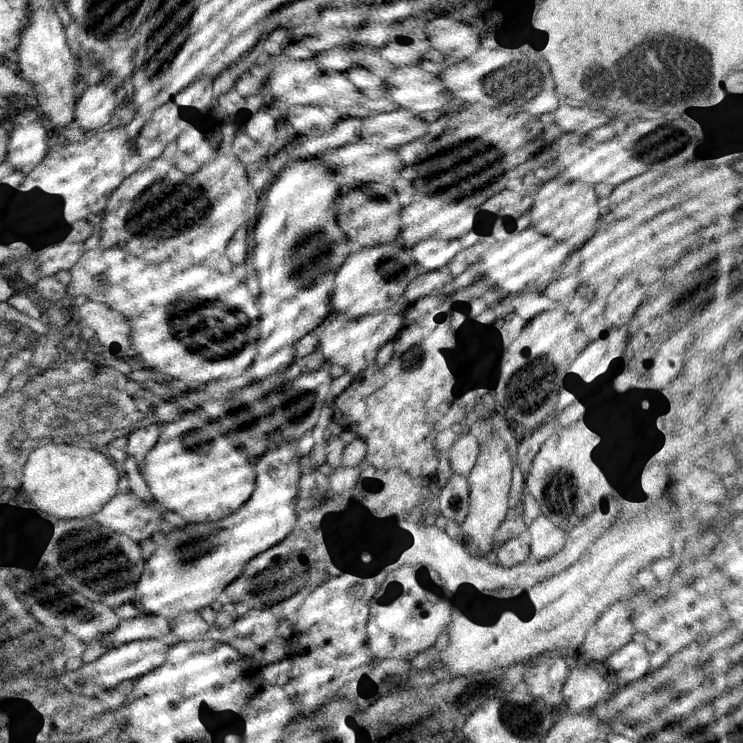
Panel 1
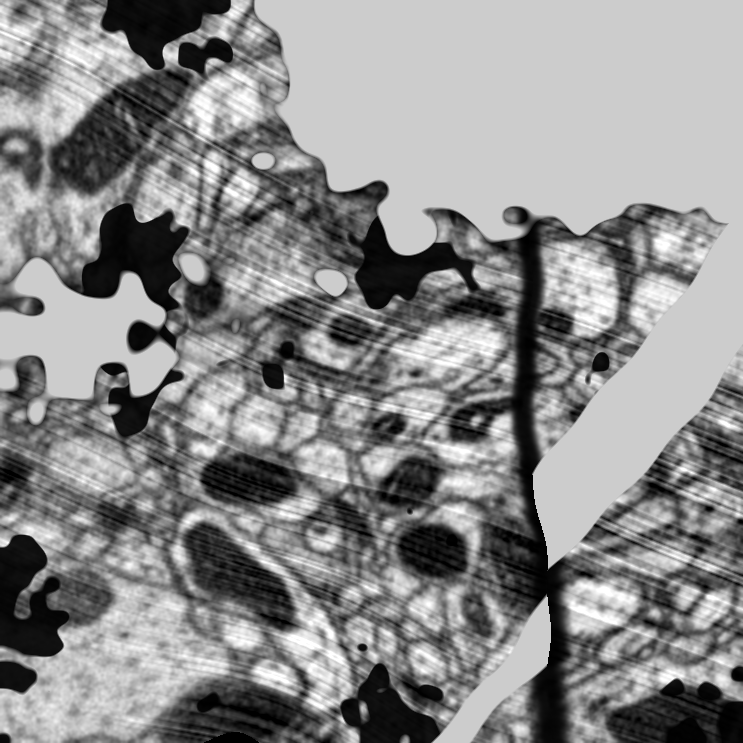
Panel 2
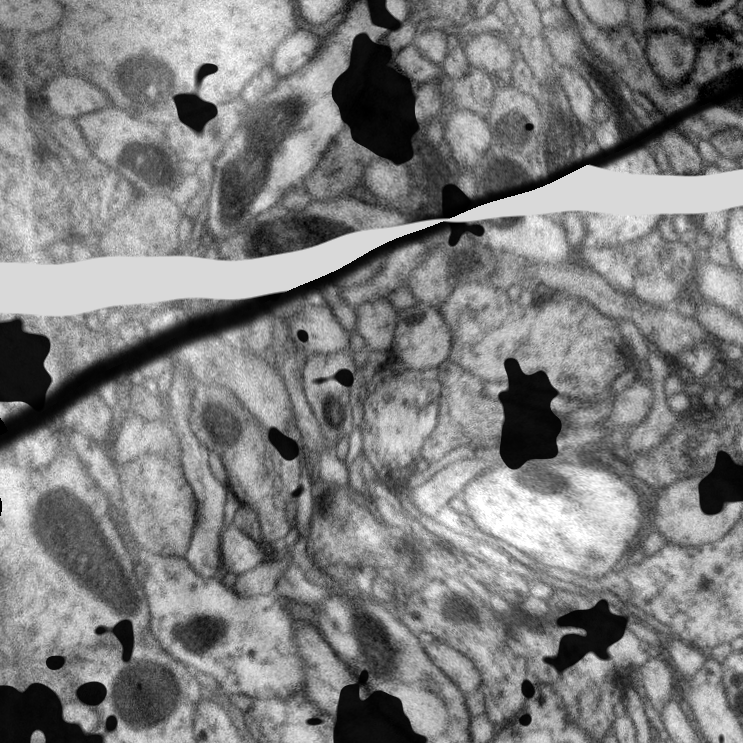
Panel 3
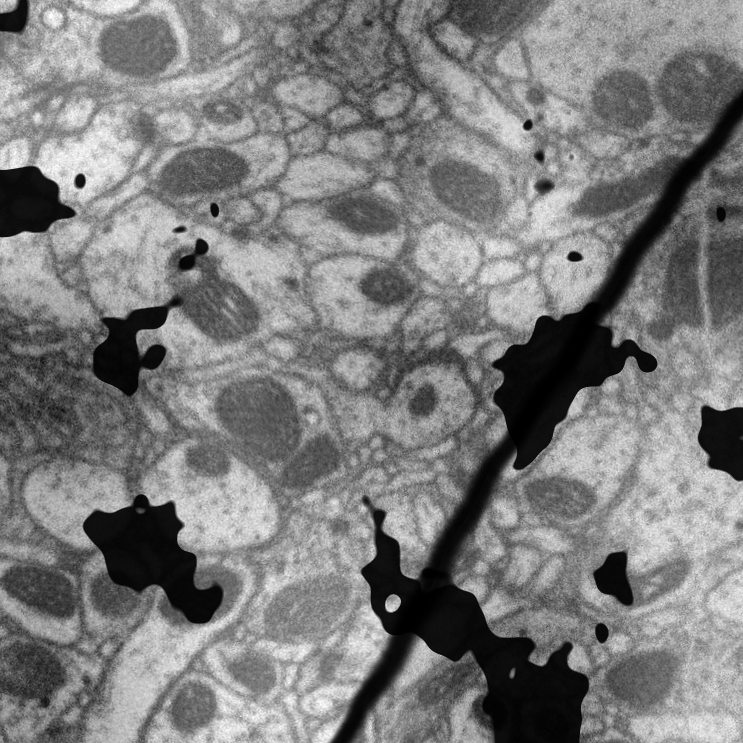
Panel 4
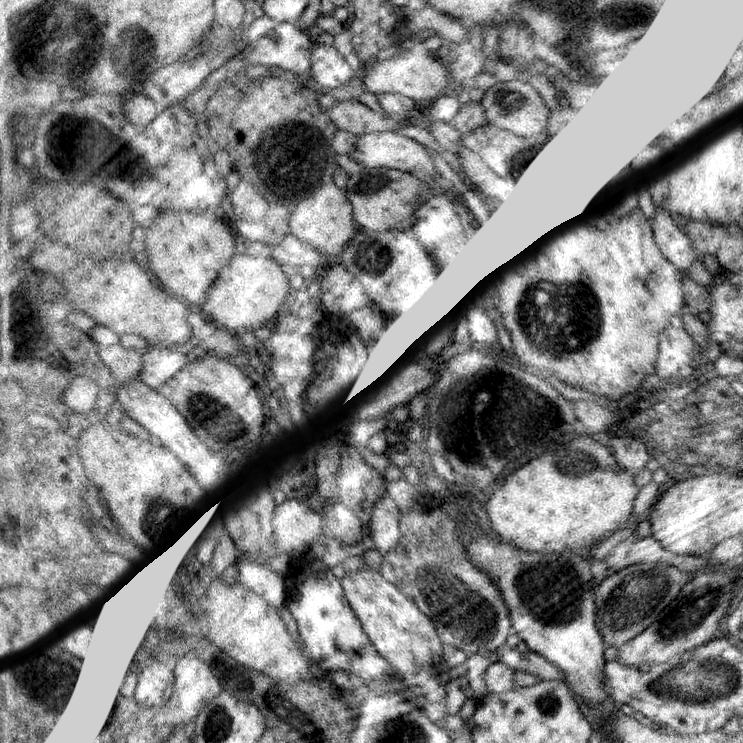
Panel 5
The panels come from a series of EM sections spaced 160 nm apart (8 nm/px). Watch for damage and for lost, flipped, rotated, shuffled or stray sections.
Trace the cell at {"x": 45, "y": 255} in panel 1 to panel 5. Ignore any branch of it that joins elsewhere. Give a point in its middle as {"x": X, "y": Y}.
{"x": 666, "y": 237}

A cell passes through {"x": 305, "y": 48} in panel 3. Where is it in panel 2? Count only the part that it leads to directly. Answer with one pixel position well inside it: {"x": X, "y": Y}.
{"x": 238, "y": 631}

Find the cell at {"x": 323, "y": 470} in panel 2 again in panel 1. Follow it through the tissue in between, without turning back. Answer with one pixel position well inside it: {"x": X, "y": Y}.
{"x": 427, "y": 219}

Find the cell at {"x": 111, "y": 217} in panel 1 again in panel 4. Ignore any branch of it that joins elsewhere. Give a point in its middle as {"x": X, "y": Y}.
{"x": 212, "y": 170}

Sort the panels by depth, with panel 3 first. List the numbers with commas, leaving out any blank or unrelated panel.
3, 2, 4, 5, 1

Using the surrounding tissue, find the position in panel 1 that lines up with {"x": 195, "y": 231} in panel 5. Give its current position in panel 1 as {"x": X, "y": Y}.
{"x": 552, "y": 214}

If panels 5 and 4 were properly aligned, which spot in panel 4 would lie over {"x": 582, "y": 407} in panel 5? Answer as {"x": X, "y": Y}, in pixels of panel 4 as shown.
{"x": 206, "y": 392}

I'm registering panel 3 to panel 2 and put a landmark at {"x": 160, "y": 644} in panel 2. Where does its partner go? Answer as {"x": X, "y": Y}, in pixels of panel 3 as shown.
{"x": 220, "y": 42}

